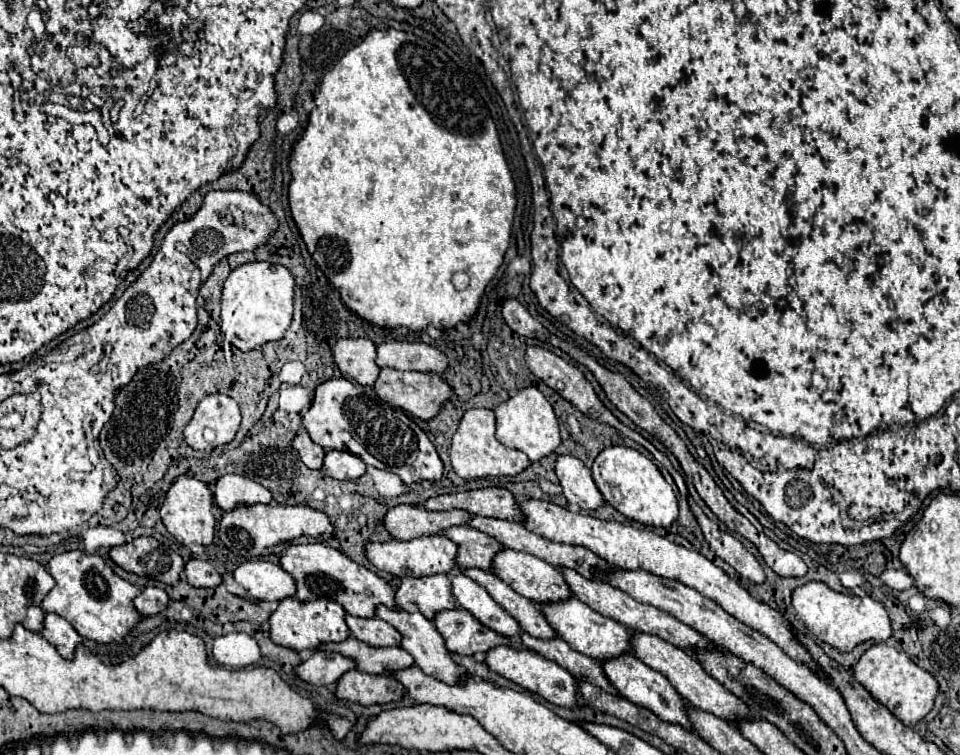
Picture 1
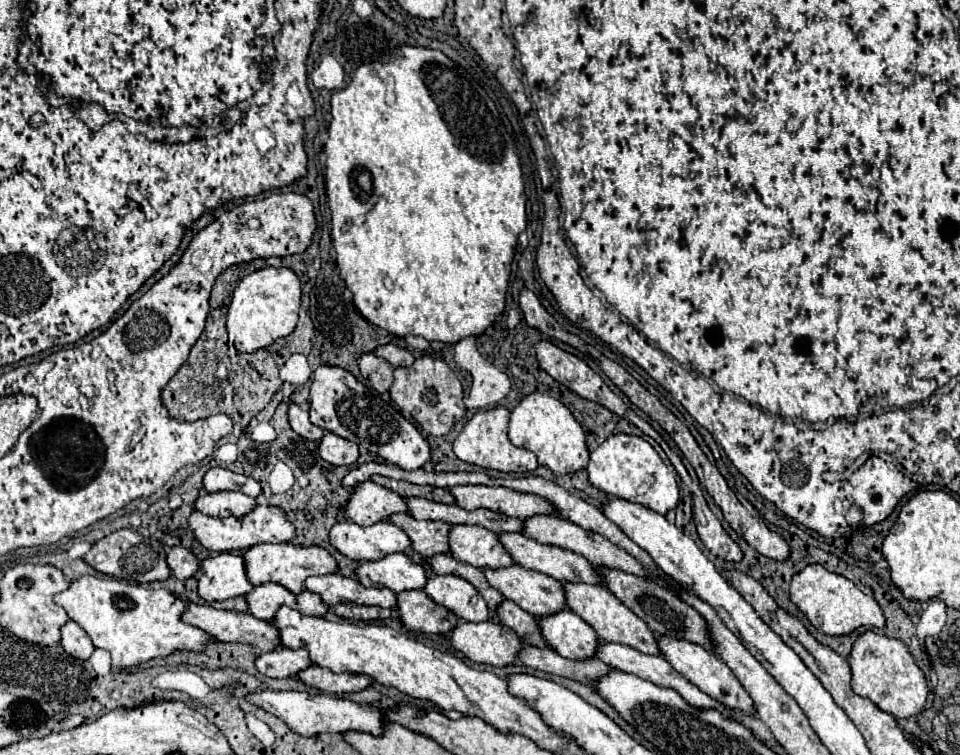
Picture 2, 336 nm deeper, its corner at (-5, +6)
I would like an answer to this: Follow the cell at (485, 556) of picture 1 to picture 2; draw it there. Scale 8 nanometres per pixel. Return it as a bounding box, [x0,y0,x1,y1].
[390,514,450,558]

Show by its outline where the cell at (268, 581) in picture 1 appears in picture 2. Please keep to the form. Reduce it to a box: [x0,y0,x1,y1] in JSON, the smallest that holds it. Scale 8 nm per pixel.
[198,552,252,602]

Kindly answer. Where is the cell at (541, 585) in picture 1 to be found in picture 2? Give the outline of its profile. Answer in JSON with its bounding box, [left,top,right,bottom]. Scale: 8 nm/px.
[450,526,516,568]

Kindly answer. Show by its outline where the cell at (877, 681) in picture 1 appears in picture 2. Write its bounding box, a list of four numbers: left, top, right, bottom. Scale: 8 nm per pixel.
[848,630,928,718]

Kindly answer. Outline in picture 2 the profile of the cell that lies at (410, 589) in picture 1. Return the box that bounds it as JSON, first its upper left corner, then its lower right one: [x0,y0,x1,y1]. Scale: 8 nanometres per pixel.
[356,554,428,594]

